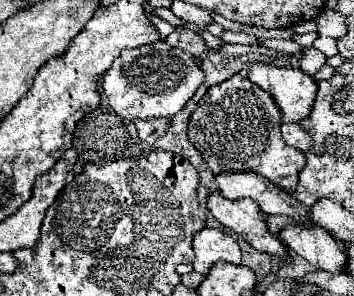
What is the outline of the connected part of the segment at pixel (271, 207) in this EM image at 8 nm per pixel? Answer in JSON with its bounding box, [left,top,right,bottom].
[215,173,315,227]

